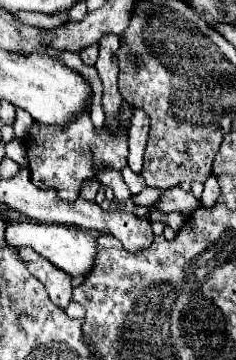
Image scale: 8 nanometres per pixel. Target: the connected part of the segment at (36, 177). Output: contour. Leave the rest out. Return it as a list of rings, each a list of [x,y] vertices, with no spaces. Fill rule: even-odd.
[[[126,102],[122,106],[122,112],[118,112],[118,128],[116,130],[112,130],[108,124],[104,124],[102,128],[96,128],[90,114],[80,114],[70,124],[64,124],[64,126],[42,124],[42,122],[34,120],[28,134],[22,140],[22,144],[26,148],[26,154],[28,154],[28,162],[30,162],[30,180],[38,188],[56,188],[58,196],[62,196],[62,200],[76,200],[78,194],[80,194],[82,184],[96,178],[98,172],[102,172],[104,168],[122,170],[128,164],[128,128],[130,128],[130,120],[132,120],[132,106],[126,104]]]

